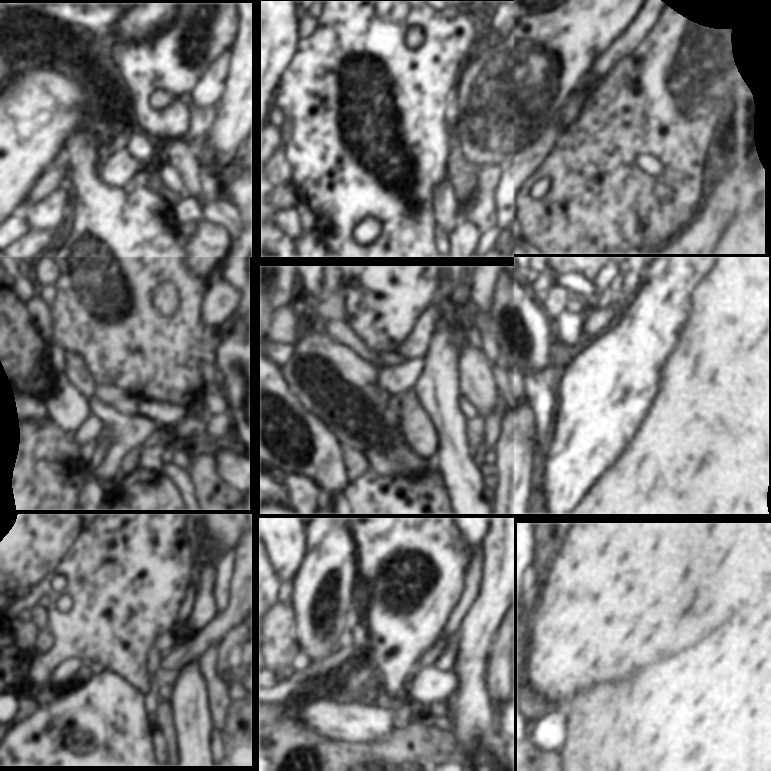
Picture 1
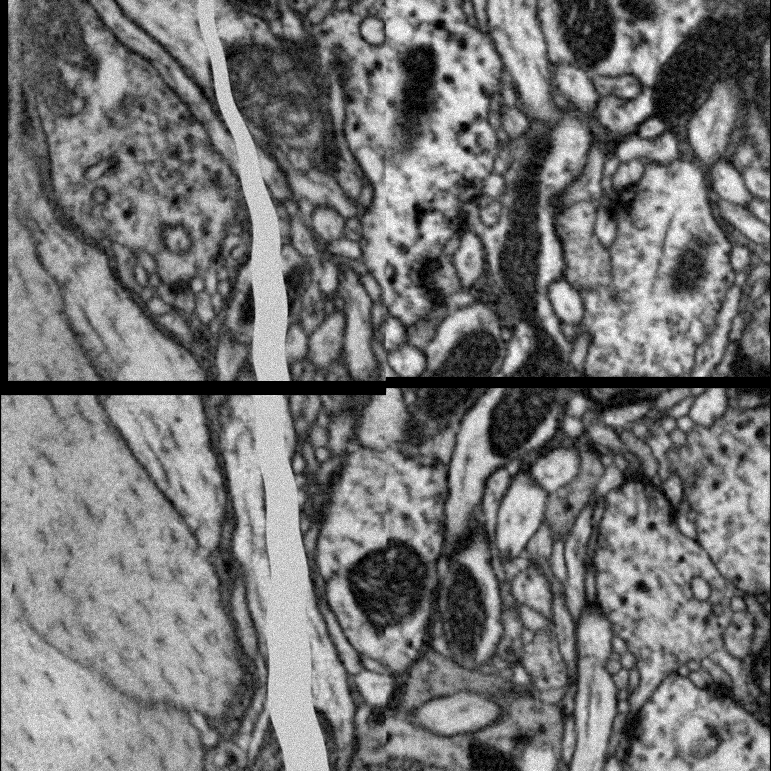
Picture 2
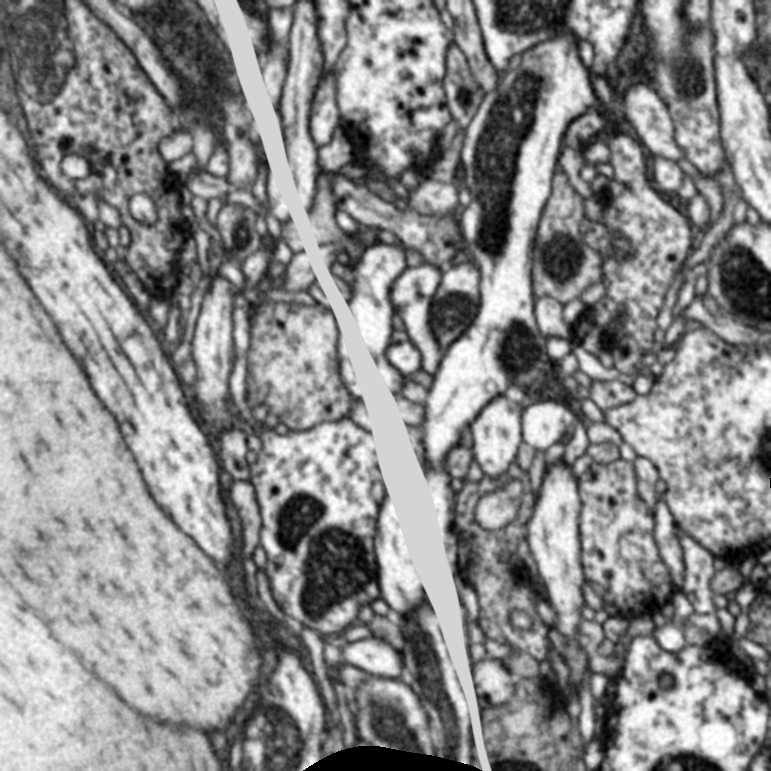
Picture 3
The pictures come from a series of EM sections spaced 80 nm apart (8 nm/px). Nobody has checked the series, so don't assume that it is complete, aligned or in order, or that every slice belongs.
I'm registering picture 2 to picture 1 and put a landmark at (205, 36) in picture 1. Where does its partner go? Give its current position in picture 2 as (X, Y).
(575, 23)

